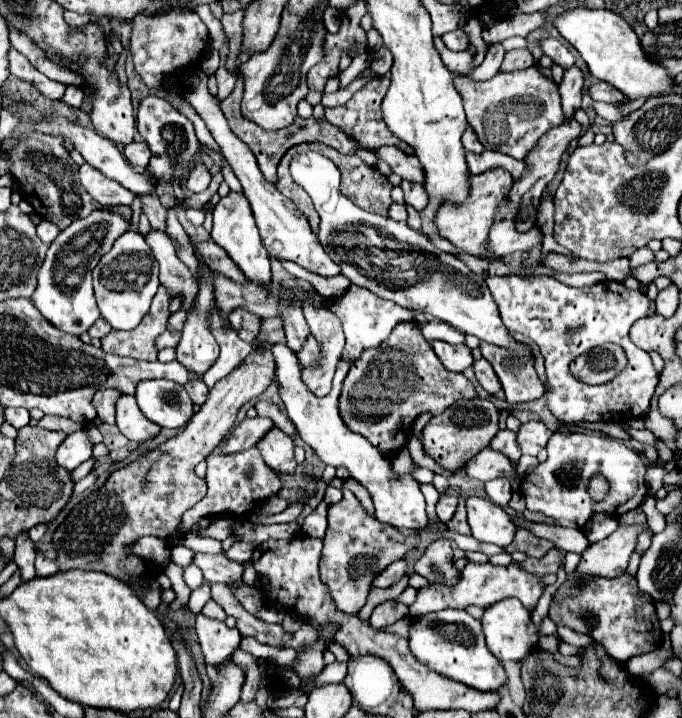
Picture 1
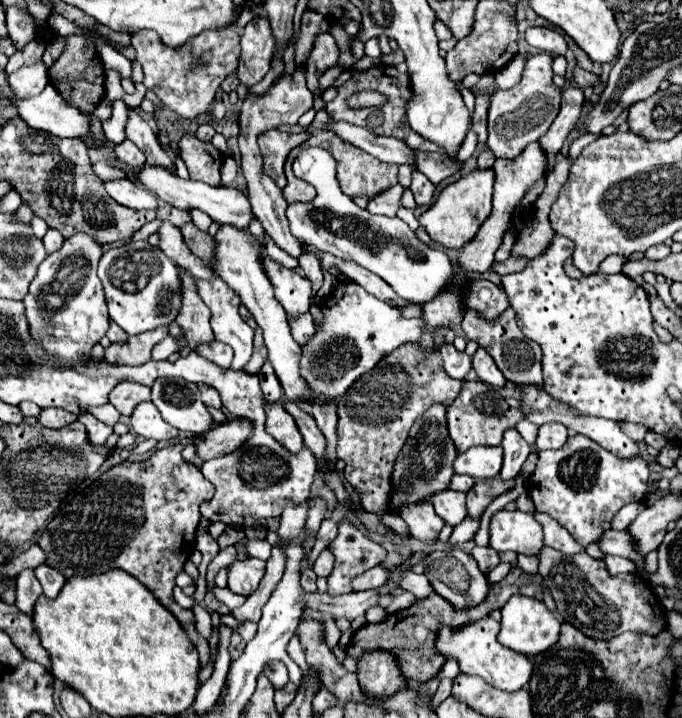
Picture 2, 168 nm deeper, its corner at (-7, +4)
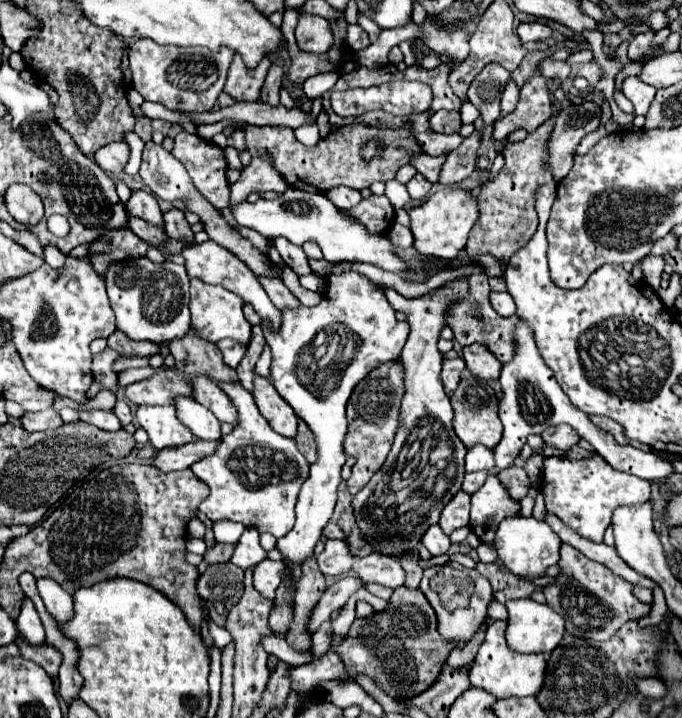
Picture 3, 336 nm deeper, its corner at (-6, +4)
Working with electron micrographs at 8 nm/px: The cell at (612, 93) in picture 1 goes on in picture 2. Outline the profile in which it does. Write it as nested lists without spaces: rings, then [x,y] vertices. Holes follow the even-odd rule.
[[[576,68],[574,70],[574,80],[576,80],[576,84],[580,86],[580,88],[598,88],[598,90],[604,90],[606,88],[606,84],[600,80],[600,76],[596,76],[596,74],[592,74],[592,72],[586,72],[586,70],[582,70],[582,68]]]

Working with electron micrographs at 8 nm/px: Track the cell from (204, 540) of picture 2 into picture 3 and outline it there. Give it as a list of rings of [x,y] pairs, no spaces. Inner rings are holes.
[[[219,520],[213,524],[215,540],[217,542],[237,542],[239,536],[243,534],[243,524],[235,524],[231,520]]]

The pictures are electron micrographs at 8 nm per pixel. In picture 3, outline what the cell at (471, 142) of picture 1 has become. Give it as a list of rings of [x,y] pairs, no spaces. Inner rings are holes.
[[[487,64],[471,82],[469,88],[469,102],[481,112],[481,118],[485,126],[491,126],[499,116],[499,100],[501,94],[511,78],[511,72],[507,72],[499,64]]]

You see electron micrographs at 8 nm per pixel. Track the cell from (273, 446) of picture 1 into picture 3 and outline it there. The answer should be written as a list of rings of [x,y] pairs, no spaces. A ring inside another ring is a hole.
[[[255,376],[253,396],[261,416],[269,420],[269,426],[287,438],[295,438],[299,418],[293,408],[279,396],[279,392],[275,392],[275,386],[269,382],[269,378]]]

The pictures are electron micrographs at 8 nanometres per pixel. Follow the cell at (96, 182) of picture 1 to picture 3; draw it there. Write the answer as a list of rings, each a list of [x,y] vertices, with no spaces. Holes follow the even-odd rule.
[[[133,192],[127,202],[127,212],[143,218],[153,226],[163,226],[163,214],[157,208],[157,200],[149,192]]]

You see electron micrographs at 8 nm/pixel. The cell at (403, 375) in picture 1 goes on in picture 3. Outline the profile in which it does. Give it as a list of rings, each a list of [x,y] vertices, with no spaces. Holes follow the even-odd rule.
[[[397,362],[375,368],[371,376],[363,378],[355,386],[355,392],[351,394],[351,400],[347,402],[349,432],[345,438],[345,454],[357,458],[351,470],[351,478],[347,480],[347,488],[351,494],[357,494],[371,480],[371,476],[383,466],[391,450],[395,430],[399,426],[401,398],[403,398],[403,368]]]

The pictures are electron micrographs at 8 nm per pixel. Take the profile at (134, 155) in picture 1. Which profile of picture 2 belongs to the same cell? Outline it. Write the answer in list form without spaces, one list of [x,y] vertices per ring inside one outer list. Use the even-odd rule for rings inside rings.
[[[124,140],[122,144],[118,144],[114,148],[114,154],[118,158],[118,162],[130,166],[130,168],[140,168],[146,162],[144,152],[140,152],[140,148],[136,148],[136,144],[132,144],[130,140]]]

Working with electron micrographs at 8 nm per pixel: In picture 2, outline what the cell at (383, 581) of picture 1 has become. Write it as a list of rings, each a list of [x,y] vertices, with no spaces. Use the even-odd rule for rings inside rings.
[[[376,566],[376,568],[370,568],[368,572],[356,576],[356,580],[352,580],[352,586],[360,592],[360,590],[368,590],[368,588],[378,588],[386,582],[388,578],[388,570],[386,566]]]

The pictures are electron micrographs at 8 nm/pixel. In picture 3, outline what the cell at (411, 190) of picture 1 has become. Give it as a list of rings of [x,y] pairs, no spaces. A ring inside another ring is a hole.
[[[417,174],[413,180],[407,182],[407,190],[409,190],[411,198],[415,198],[415,200],[425,198],[425,196],[429,194],[431,186],[433,186],[433,184],[431,184],[429,180],[425,180],[425,176],[421,176],[421,174]]]

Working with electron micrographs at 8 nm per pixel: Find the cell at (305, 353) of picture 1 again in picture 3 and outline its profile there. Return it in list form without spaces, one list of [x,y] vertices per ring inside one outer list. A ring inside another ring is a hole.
[[[259,276],[259,282],[263,286],[263,290],[267,292],[267,296],[271,298],[271,302],[283,310],[283,308],[297,308],[299,300],[291,294],[291,290],[283,284],[283,280],[275,278],[271,280],[271,276]]]

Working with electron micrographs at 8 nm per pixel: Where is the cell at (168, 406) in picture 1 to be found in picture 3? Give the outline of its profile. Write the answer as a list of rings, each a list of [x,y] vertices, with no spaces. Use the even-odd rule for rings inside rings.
[[[179,398],[175,402],[175,408],[177,408],[179,420],[183,420],[183,424],[191,428],[195,438],[221,440],[221,422],[207,408],[203,408],[197,400]]]

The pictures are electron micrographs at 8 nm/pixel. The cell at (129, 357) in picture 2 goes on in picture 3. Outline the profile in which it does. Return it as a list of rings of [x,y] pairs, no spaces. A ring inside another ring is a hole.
[[[107,348],[105,352],[93,356],[91,374],[93,374],[93,380],[95,380],[103,390],[109,390],[109,392],[115,392],[115,390],[117,390],[117,374],[111,370],[111,366],[113,366],[113,362],[115,362],[117,358],[119,358],[119,354],[117,354],[113,348]]]

